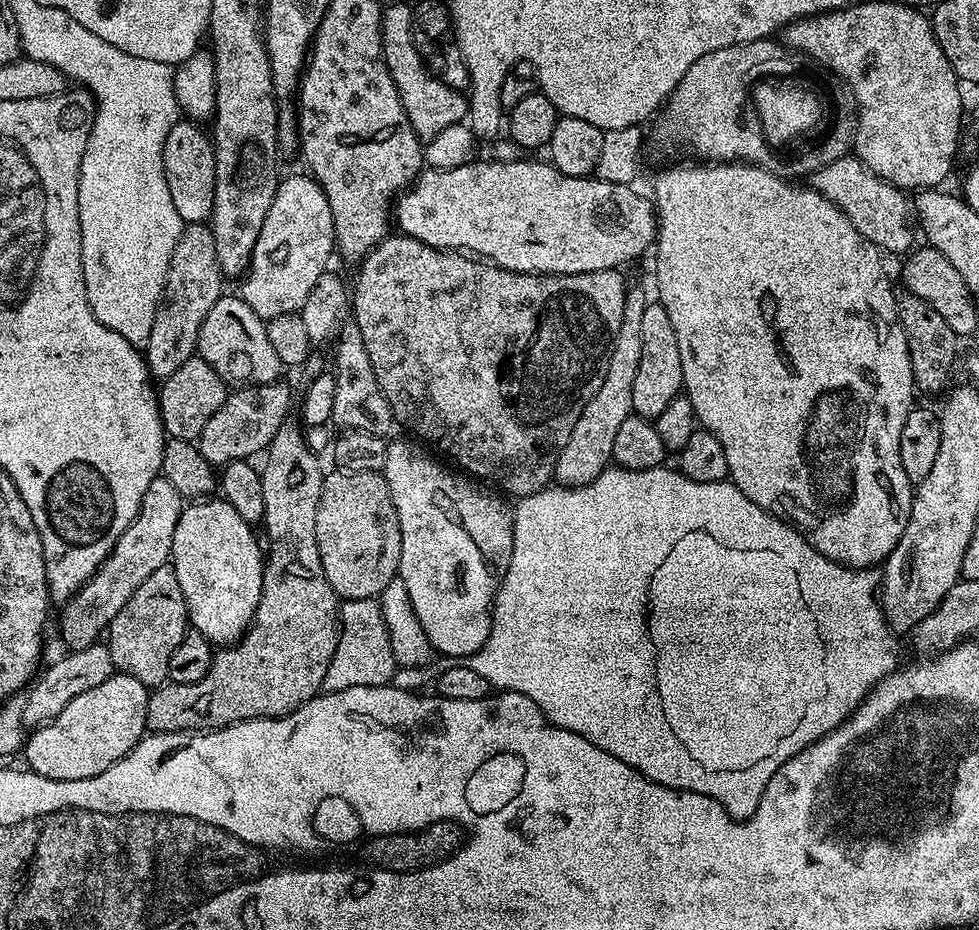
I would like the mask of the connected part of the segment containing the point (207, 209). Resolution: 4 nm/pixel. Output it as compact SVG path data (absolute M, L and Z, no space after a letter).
M187 118L176 121L166 134L162 150L162 166L166 174L166 186L170 186L170 198L174 198L174 210L185 224L203 224L211 221L214 206L214 178L216 177L216 155L212 149L209 133L199 123Z

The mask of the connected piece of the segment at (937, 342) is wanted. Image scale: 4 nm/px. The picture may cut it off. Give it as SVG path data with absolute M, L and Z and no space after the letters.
M907 290L896 292L896 313L902 322L902 330L906 334L906 342L910 350L912 363L912 383L924 392L940 392L944 383L952 374L956 364L956 344L958 337L950 330L950 322L930 306L930 302L922 302L918 294Z

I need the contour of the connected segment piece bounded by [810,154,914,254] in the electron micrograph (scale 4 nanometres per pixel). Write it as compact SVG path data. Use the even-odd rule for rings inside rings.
M855 155L843 156L817 169L810 178L810 184L815 191L842 209L846 218L850 218L850 226L854 226L854 230L858 230L858 234L862 234L862 238L869 240L881 253L908 254L913 251L914 224L910 219L909 201L907 204L905 196L895 183L878 178Z

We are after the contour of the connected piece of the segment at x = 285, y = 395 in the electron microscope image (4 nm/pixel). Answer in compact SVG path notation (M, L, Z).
M284 382L240 386L229 391L218 414L206 422L198 437L202 458L214 466L223 466L235 460L256 458L256 455L259 457L267 449L274 434L278 434L280 427L289 419L288 407L291 404L293 407L294 396L292 400L292 392Z

